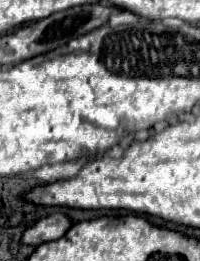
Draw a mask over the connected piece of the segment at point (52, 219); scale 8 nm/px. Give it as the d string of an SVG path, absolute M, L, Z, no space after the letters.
M51 213L43 219L39 219L33 227L29 227L23 233L23 243L27 245L39 245L45 241L55 241L63 237L71 229L73 221L65 213Z

